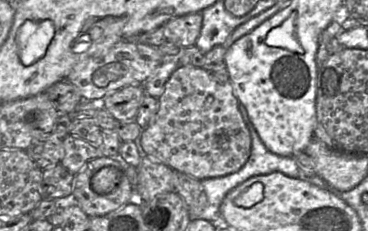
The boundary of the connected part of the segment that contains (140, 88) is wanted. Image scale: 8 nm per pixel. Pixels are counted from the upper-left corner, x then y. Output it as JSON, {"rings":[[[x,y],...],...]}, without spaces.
{"rings":[[[132,84],[112,92],[100,102],[117,121],[135,121],[138,109],[146,95],[143,84]]]}

